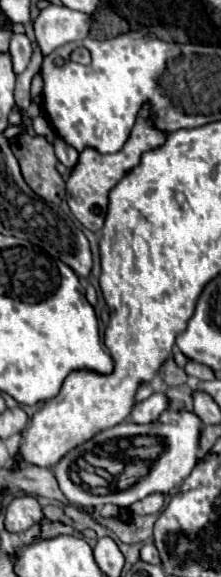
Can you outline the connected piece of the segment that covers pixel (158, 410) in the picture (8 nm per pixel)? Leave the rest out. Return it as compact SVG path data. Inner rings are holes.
M153 393L149 399L135 403L133 411L131 411L131 421L133 423L151 423L157 421L159 415L169 409L169 397L165 393Z

